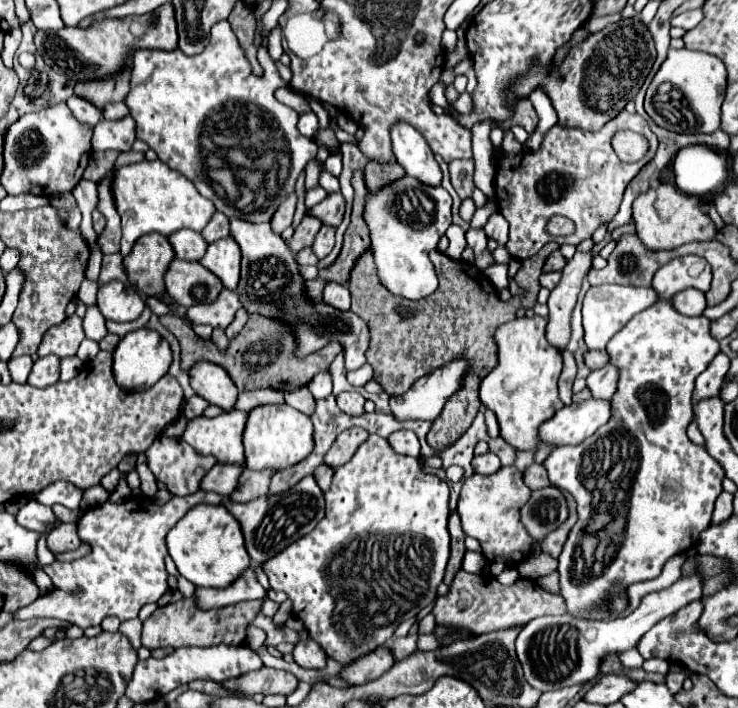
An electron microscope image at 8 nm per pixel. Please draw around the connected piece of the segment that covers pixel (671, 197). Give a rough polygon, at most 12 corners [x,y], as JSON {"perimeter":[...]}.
{"perimeter":[[668,183],[634,201],[640,241],[652,251],[714,241],[700,199]]}

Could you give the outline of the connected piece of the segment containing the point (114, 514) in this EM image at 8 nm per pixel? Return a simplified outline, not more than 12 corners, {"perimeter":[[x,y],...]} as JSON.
{"perimeter":[[196,491],[88,509],[90,555],[54,561],[54,591],[14,619],[86,629],[138,617],[168,589],[168,531]]}

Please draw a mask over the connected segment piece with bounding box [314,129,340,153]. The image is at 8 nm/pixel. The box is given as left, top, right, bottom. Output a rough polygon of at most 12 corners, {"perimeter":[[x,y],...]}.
{"perimeter":[[318,129],[314,141],[328,145],[338,153],[338,139],[332,129]]}

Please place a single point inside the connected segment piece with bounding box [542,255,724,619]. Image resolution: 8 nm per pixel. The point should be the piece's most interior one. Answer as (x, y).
(644, 490)

